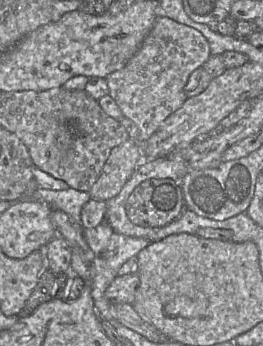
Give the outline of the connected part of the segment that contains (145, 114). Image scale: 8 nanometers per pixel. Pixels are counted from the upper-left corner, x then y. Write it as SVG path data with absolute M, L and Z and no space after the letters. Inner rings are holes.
M157 16L150 32L125 67L105 78L108 94L124 117L137 125L140 143L145 142L171 114L182 107L187 99L184 88L190 74L210 55L209 43L200 31L169 17Z

